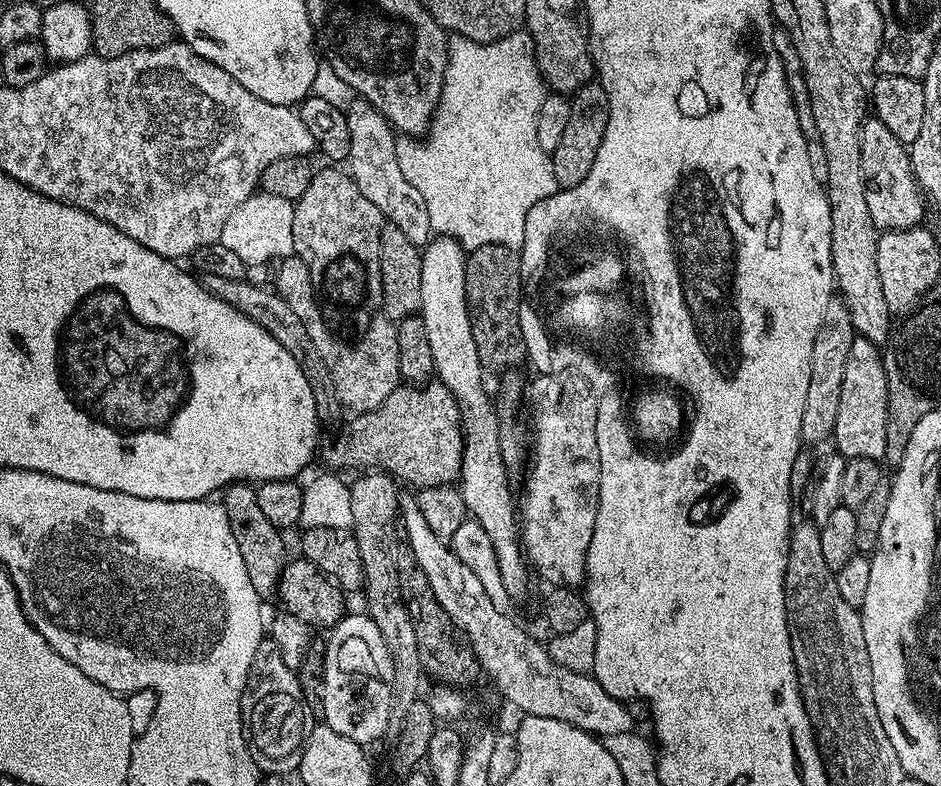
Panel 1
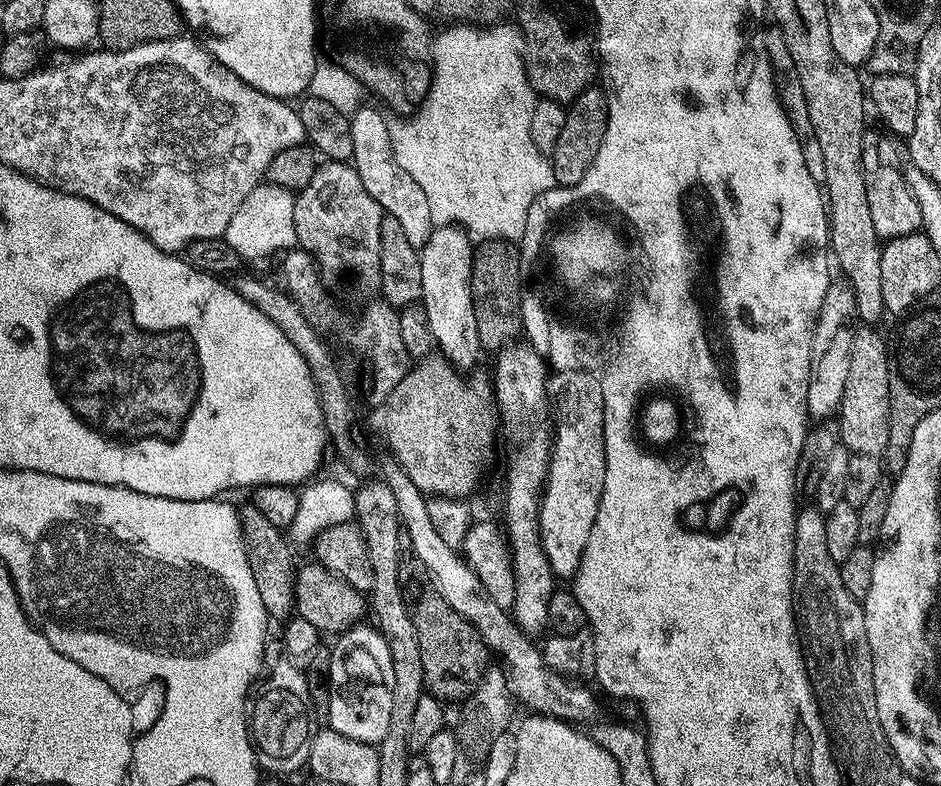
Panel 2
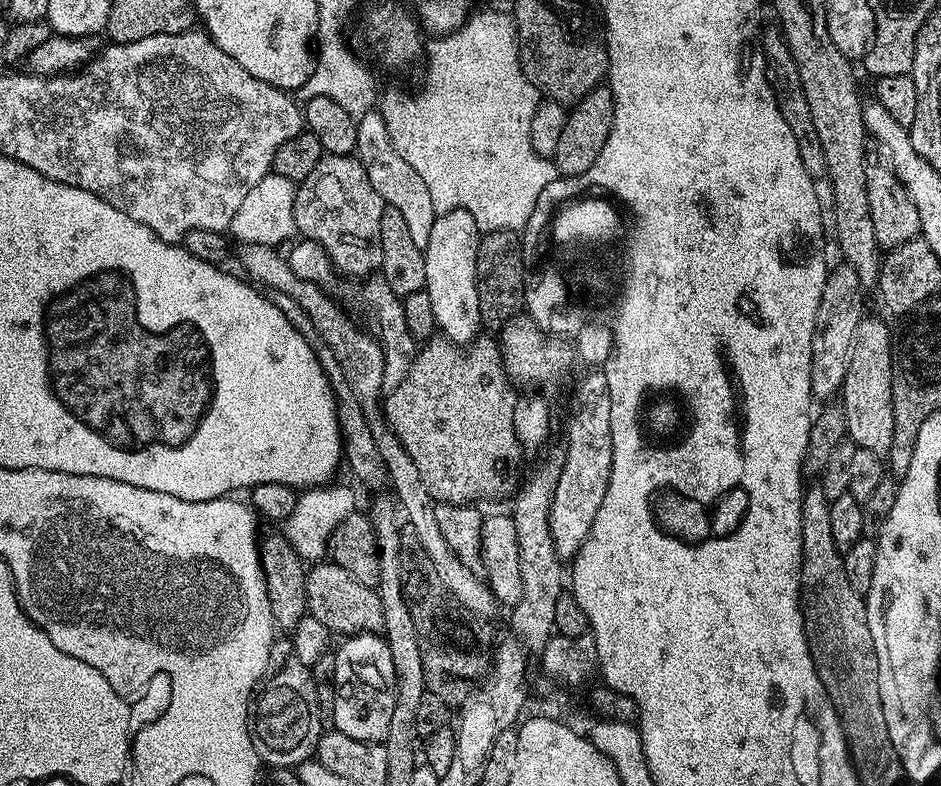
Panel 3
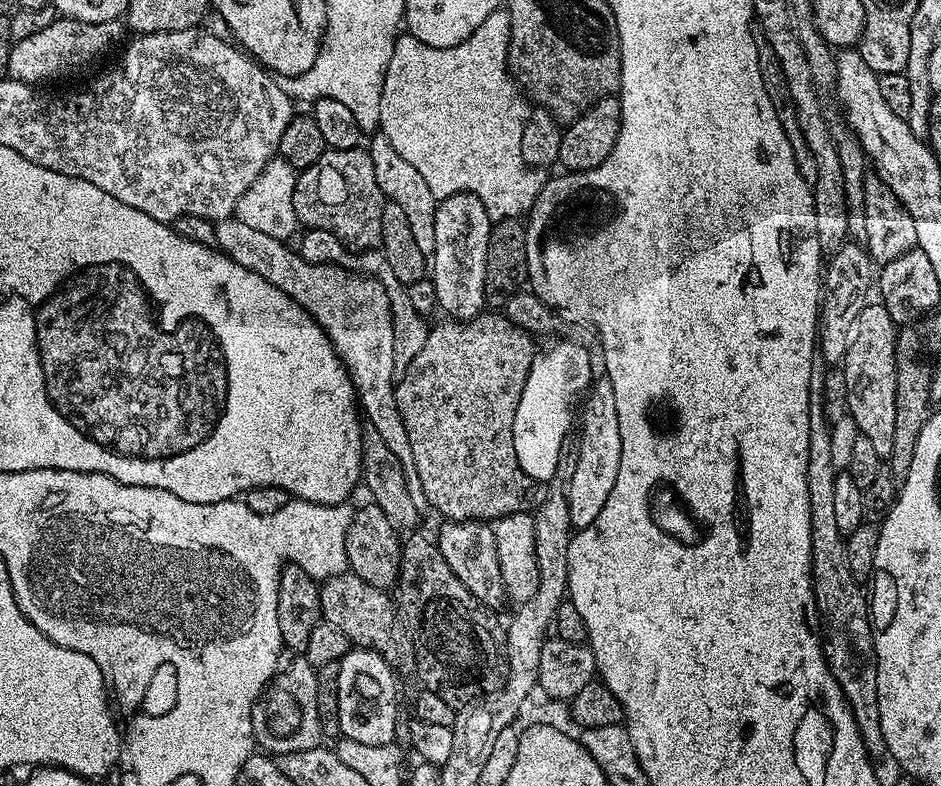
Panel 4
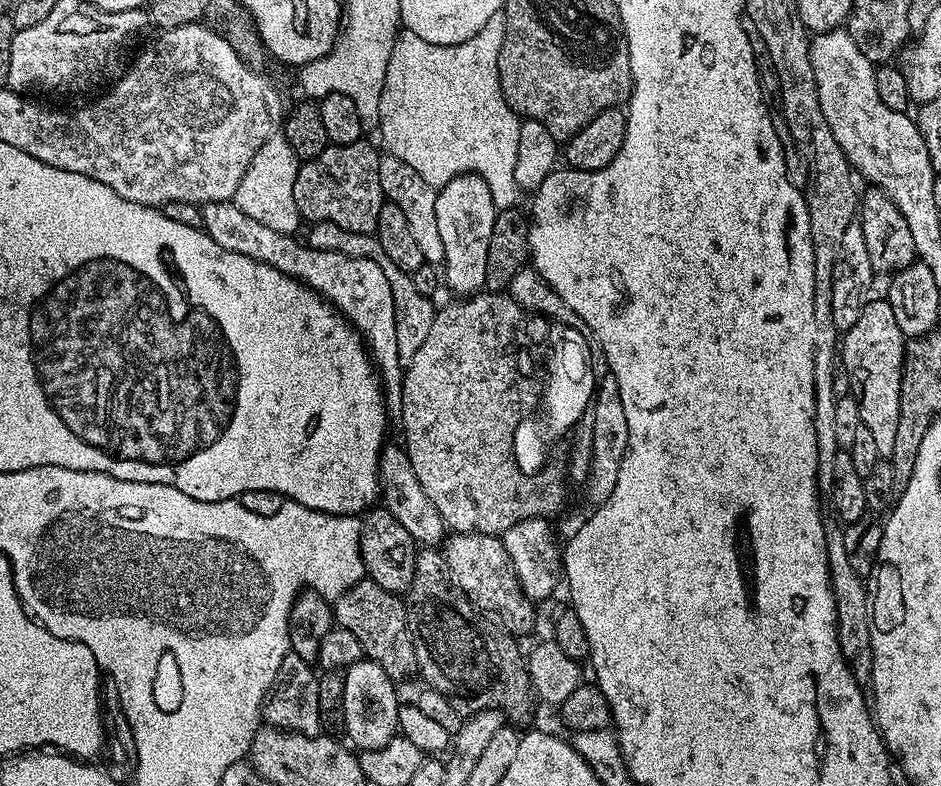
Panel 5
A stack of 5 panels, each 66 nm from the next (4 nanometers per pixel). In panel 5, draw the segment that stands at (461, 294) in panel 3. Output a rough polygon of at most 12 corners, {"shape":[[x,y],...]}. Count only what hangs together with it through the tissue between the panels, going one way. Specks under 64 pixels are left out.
{"shape":[[475,174],[436,193],[442,276],[456,294],[485,287],[497,214]]}

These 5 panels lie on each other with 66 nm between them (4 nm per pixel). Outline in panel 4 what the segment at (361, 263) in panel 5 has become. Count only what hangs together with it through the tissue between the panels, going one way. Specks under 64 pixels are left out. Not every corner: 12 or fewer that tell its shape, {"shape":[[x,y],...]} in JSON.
{"shape":[[232,216],[217,249],[324,327],[367,423],[427,505],[396,408],[389,294]]}

